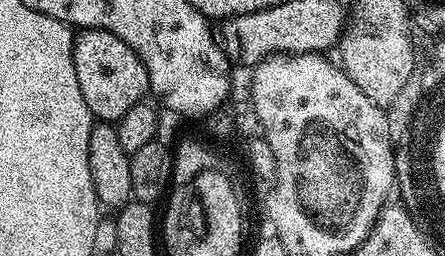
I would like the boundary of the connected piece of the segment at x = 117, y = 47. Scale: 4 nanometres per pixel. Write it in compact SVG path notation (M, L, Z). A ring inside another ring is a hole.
M82 29L73 36L74 75L78 75L78 88L82 90L82 99L86 99L86 107L90 107L93 118L100 123L115 123L130 111L130 107L141 104L149 96L146 67L138 55L118 35L110 35L110 31L101 29Z

